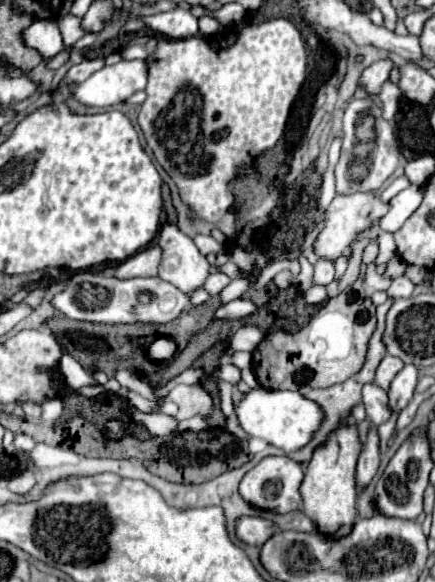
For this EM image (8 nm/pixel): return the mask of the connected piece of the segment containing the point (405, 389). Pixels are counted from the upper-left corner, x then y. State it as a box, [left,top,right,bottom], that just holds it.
[387,365,417,413]

